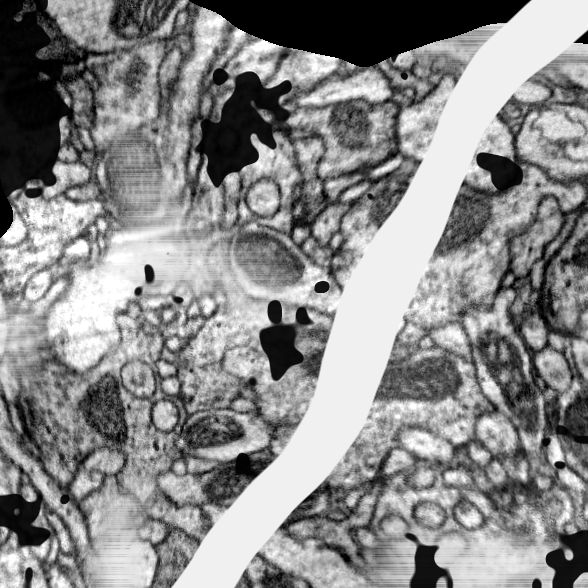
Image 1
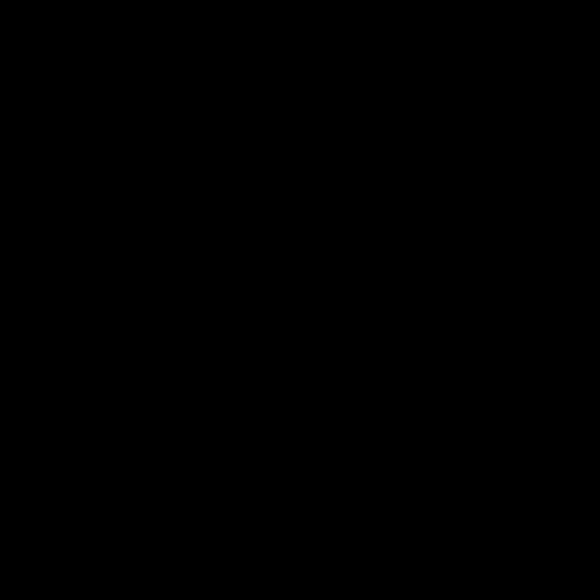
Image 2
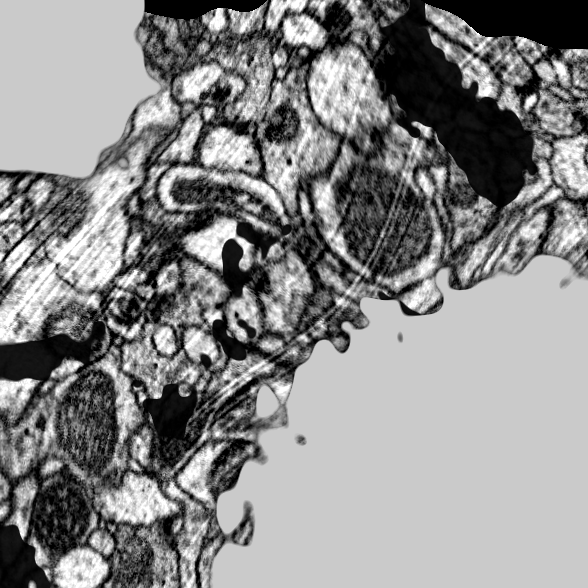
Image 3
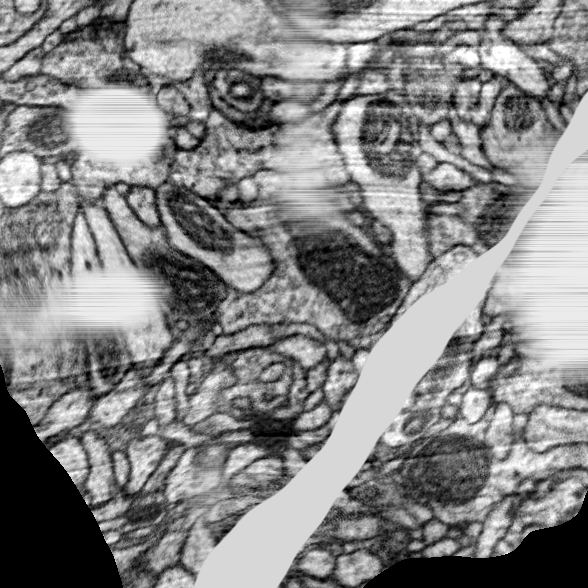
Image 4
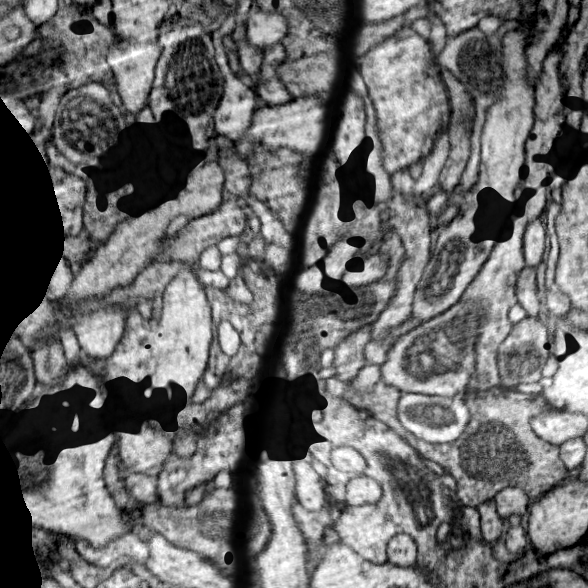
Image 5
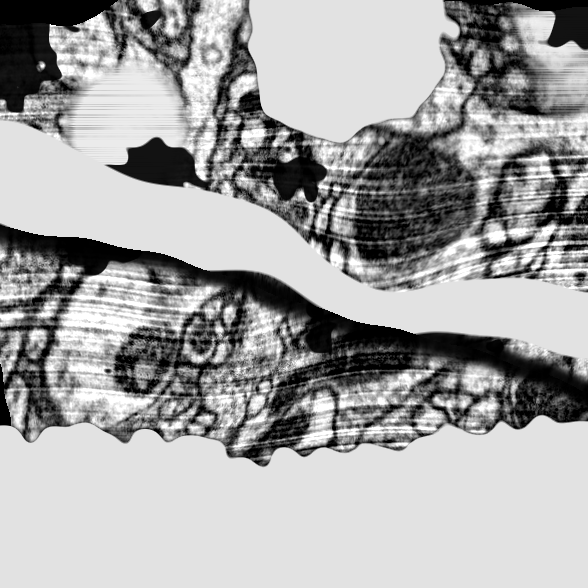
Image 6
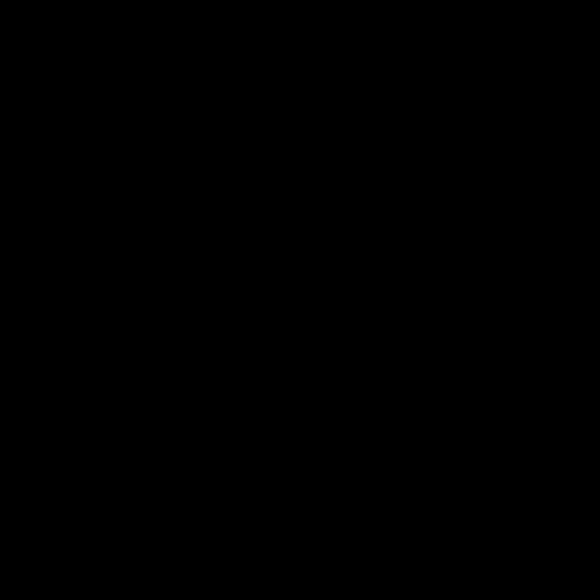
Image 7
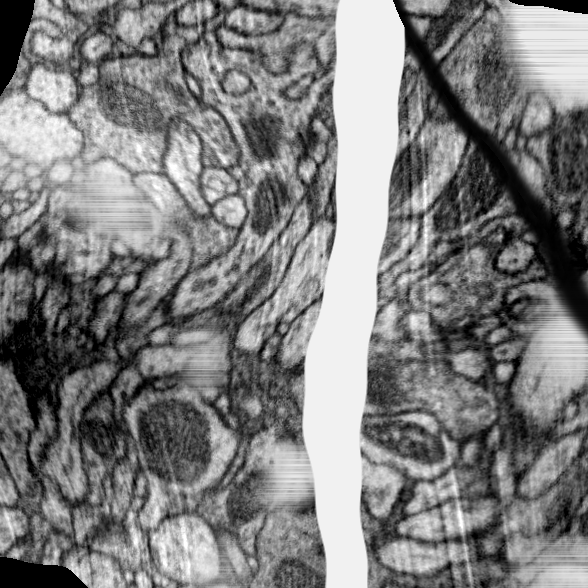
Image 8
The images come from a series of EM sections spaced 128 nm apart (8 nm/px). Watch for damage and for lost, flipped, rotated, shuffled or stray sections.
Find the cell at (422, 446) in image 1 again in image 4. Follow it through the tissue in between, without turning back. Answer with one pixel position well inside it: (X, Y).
(310, 355)

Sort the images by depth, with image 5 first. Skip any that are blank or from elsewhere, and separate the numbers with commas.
5, 8, 3, 6, 4, 1

